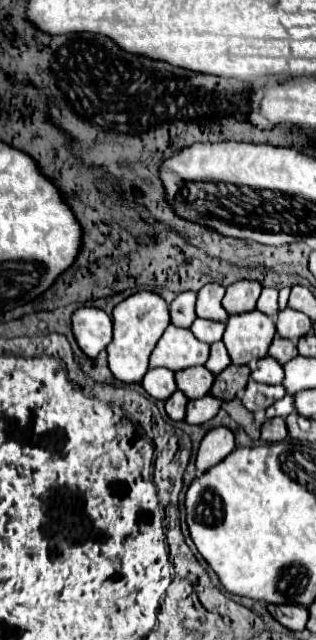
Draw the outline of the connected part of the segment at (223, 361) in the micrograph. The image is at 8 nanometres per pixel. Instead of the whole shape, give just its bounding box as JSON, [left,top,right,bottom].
[204,342,230,374]

